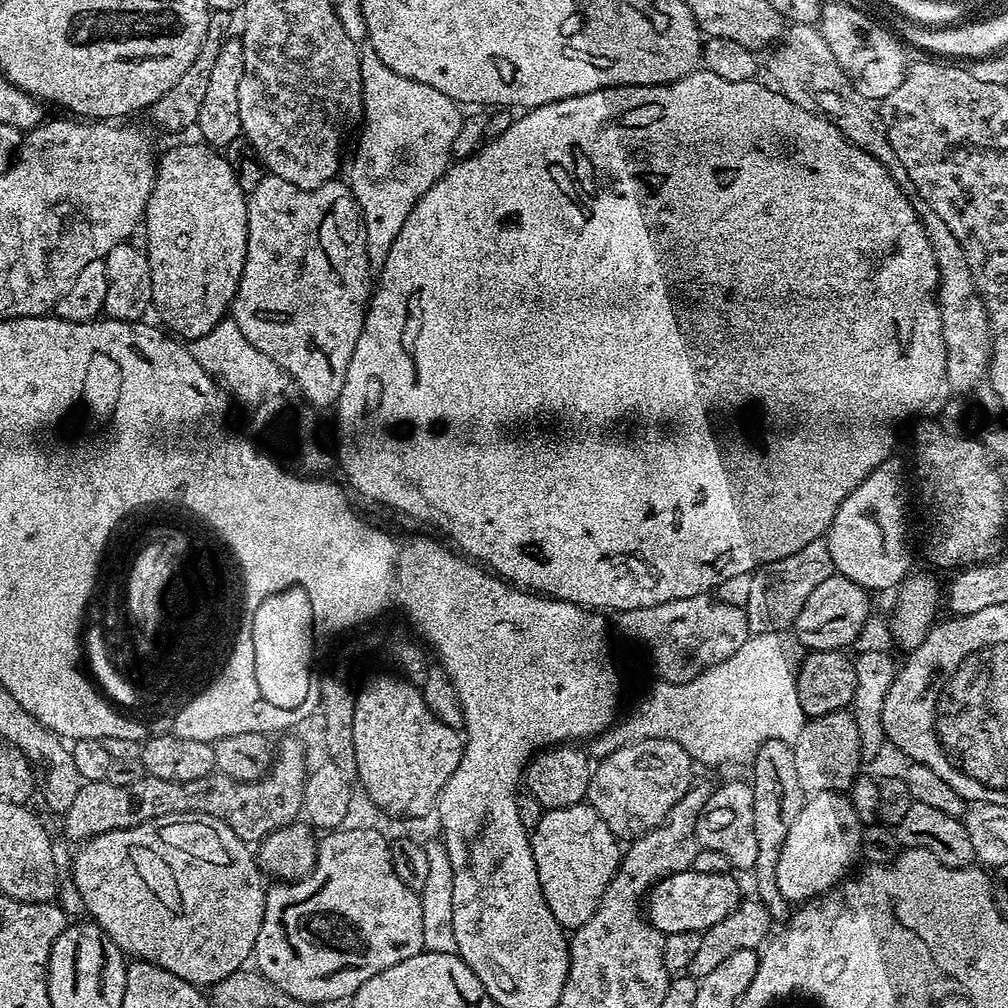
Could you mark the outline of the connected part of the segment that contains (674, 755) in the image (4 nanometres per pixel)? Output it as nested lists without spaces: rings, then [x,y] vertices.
[[[646,738],[640,743],[627,744],[614,750],[614,754],[604,757],[593,767],[586,803],[600,815],[602,822],[606,822],[606,826],[610,826],[610,830],[616,837],[645,836],[647,832],[667,820],[678,798],[682,798],[682,794],[686,794],[686,790],[692,787],[694,783],[692,768],[694,769],[692,756],[686,754],[686,750],[682,750],[678,742],[670,742],[666,738]]]

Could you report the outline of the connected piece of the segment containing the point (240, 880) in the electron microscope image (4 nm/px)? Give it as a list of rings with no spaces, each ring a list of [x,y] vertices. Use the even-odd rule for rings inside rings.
[[[172,814],[162,815],[158,818],[147,820],[136,827],[123,828],[122,831],[108,831],[104,835],[95,836],[94,839],[85,841],[73,857],[71,867],[72,875],[75,878],[75,885],[78,886],[78,894],[82,894],[85,913],[95,923],[109,940],[116,943],[121,952],[129,957],[138,960],[148,960],[160,968],[170,970],[178,978],[197,986],[216,986],[227,976],[232,976],[244,963],[249,963],[250,957],[256,950],[256,939],[258,930],[262,926],[264,917],[264,898],[266,895],[266,884],[260,881],[262,869],[254,855],[253,849],[234,834],[224,822],[204,814]]]

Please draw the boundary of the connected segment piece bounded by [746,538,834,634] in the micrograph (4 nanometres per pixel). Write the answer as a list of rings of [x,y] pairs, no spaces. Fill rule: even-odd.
[[[821,538],[799,548],[792,556],[773,560],[752,573],[750,598],[746,605],[749,633],[782,632],[791,629],[796,623],[798,614],[810,598],[810,590],[826,578],[834,575],[832,559],[828,553],[827,539]]]

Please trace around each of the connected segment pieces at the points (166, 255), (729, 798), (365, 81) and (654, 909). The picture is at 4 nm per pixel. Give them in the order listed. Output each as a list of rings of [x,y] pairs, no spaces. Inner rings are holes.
[[[203,142],[195,143],[180,144],[159,157],[156,181],[142,221],[142,233],[148,239],[152,308],[164,319],[163,327],[169,333],[188,342],[202,338],[202,334],[210,334],[218,322],[229,315],[248,245],[246,193],[238,186],[238,178],[234,178],[234,170],[230,170],[223,154]]]
[[[747,779],[732,780],[729,784],[713,787],[710,798],[698,814],[696,841],[701,848],[726,854],[729,865],[735,868],[755,869],[758,858],[758,841],[754,838],[754,794]]]
[[[371,46],[360,48],[360,73],[364,91],[364,133],[361,134],[360,145],[352,156],[350,187],[360,207],[360,213],[364,216],[368,259],[373,265],[379,266],[390,254],[390,246],[394,246],[394,238],[398,238],[398,230],[402,230],[410,210],[450,167],[453,159],[452,143],[458,136],[462,112],[456,101],[442,94],[442,90],[434,90],[434,86],[414,82],[390,70],[390,66],[386,66],[376,57],[376,51]]]
[[[691,870],[676,872],[652,885],[646,896],[646,915],[648,923],[662,933],[667,928],[701,933],[714,926],[714,922],[722,922],[726,914],[738,907],[741,899],[740,884],[732,874],[702,874]]]

